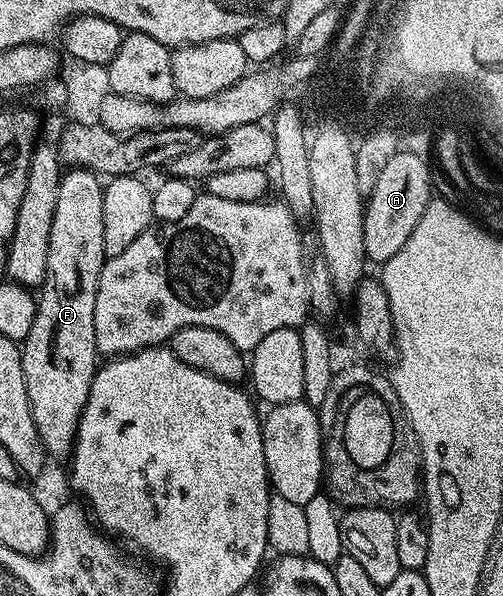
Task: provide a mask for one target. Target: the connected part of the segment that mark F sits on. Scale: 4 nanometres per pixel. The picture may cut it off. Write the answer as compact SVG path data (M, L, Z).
M84 167L65 170L58 185L58 205L54 205L54 221L50 225L50 245L46 253L46 277L38 288L34 326L22 341L20 360L26 381L26 393L45 452L56 459L71 456L76 445L76 430L82 409L90 397L90 385L98 370L98 352L94 341L94 301L98 297L98 277L104 268L102 245L102 197L105 184L101 176Z

